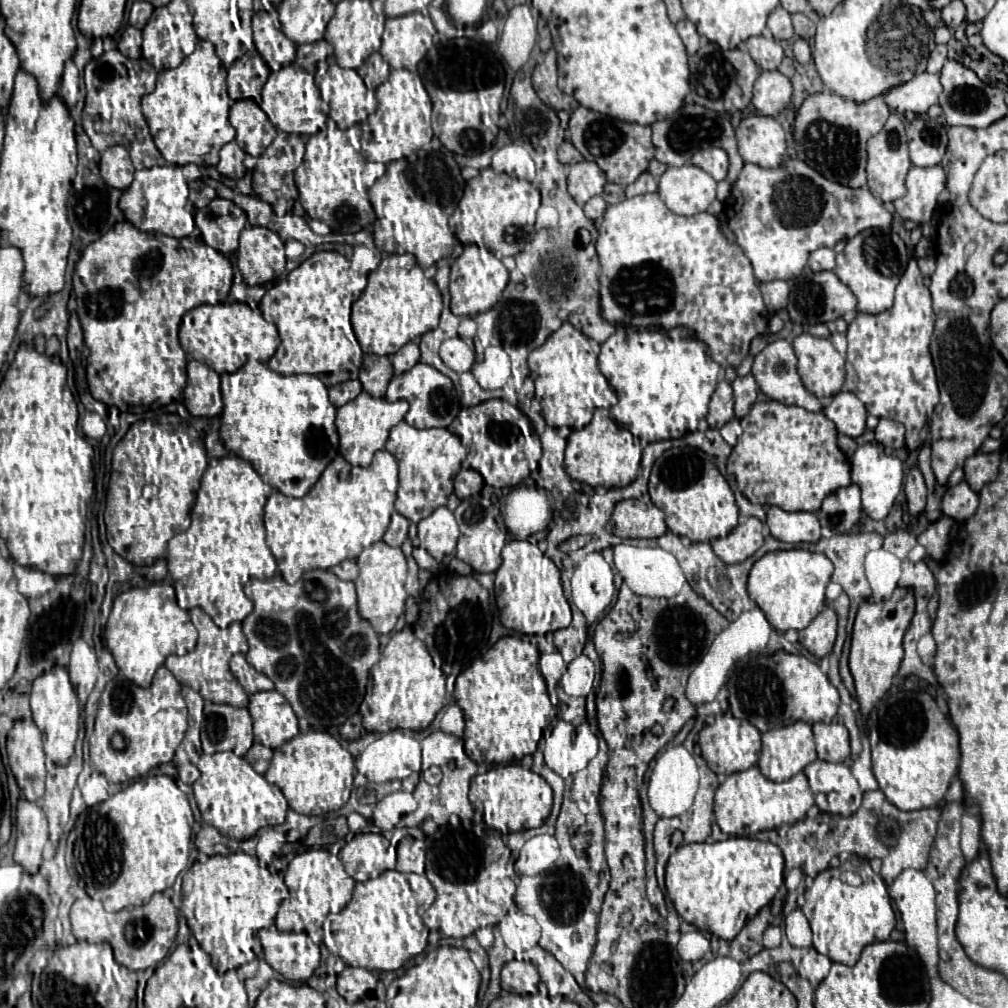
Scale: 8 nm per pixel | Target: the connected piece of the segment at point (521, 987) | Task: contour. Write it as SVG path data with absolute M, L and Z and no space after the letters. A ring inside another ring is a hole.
M512 960L502 968L502 990L514 994L536 994L540 976L530 962Z

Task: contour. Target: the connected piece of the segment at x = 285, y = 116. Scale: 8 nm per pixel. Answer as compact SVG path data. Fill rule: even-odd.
M290 64L278 72L272 72L268 82L262 88L262 102L260 108L268 114L270 122L288 134L300 134L300 136L312 136L326 126L326 114L320 108L322 98L318 94L318 88L314 86L314 76L306 72L298 64Z

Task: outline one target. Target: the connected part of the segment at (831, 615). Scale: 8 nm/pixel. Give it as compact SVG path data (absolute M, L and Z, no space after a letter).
M826 606L804 630L800 630L800 644L814 654L816 658L824 658L832 652L836 640L836 612Z

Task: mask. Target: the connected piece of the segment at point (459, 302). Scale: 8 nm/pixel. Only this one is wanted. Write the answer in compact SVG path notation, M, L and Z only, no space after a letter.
M472 244L464 246L462 256L458 256L450 268L450 286L448 288L450 288L450 296L452 296L452 300L450 300L452 314L476 316L480 312L490 310L498 302L506 284L508 284L508 270L496 256L490 254L488 262L484 262L478 246L472 246Z

